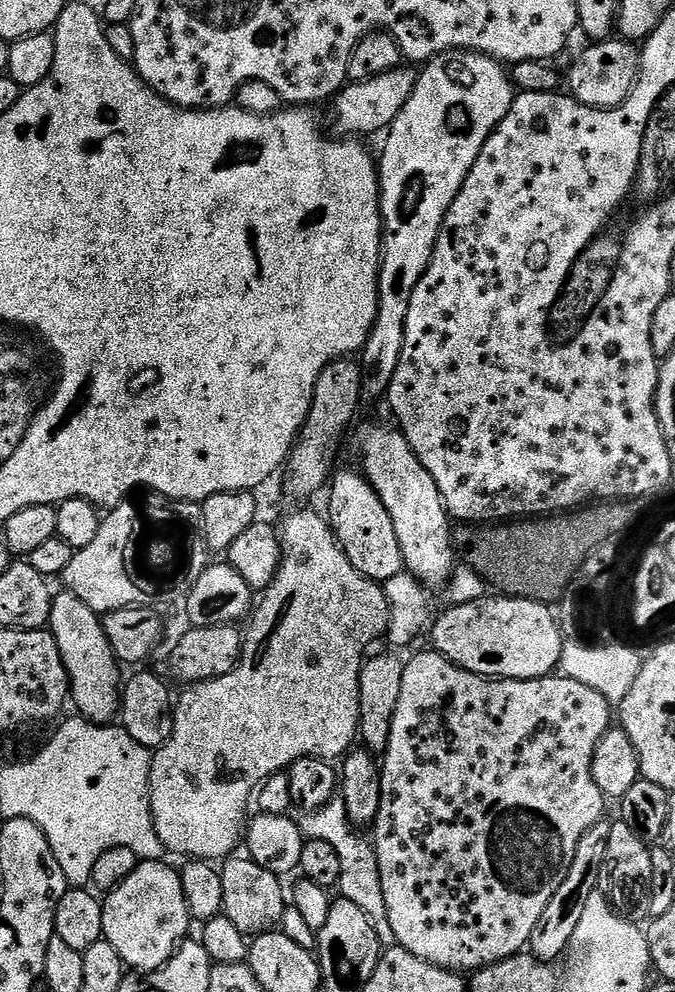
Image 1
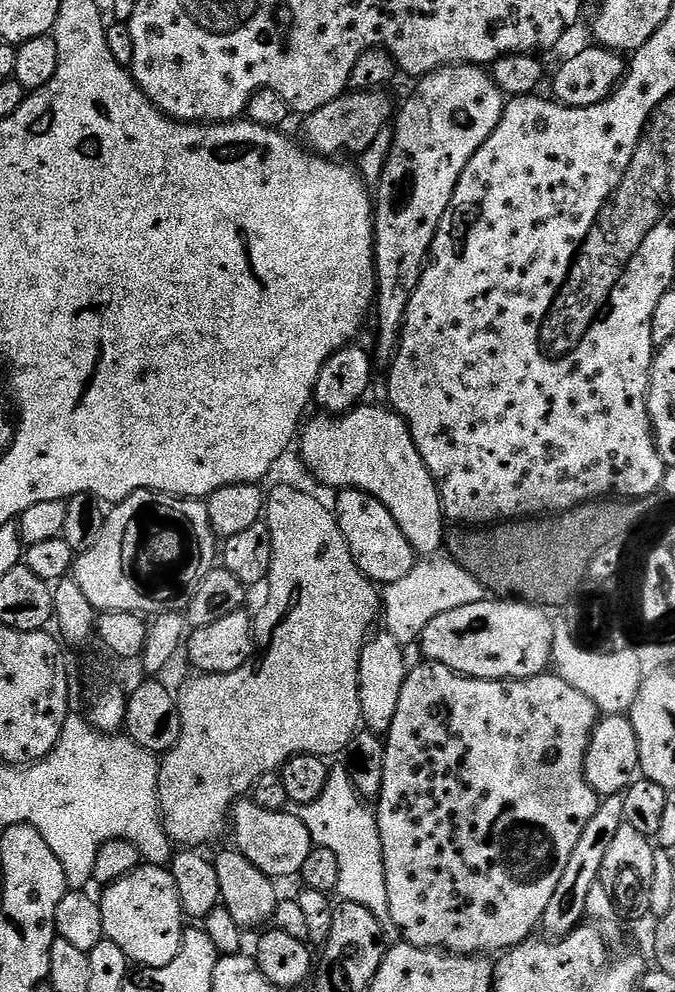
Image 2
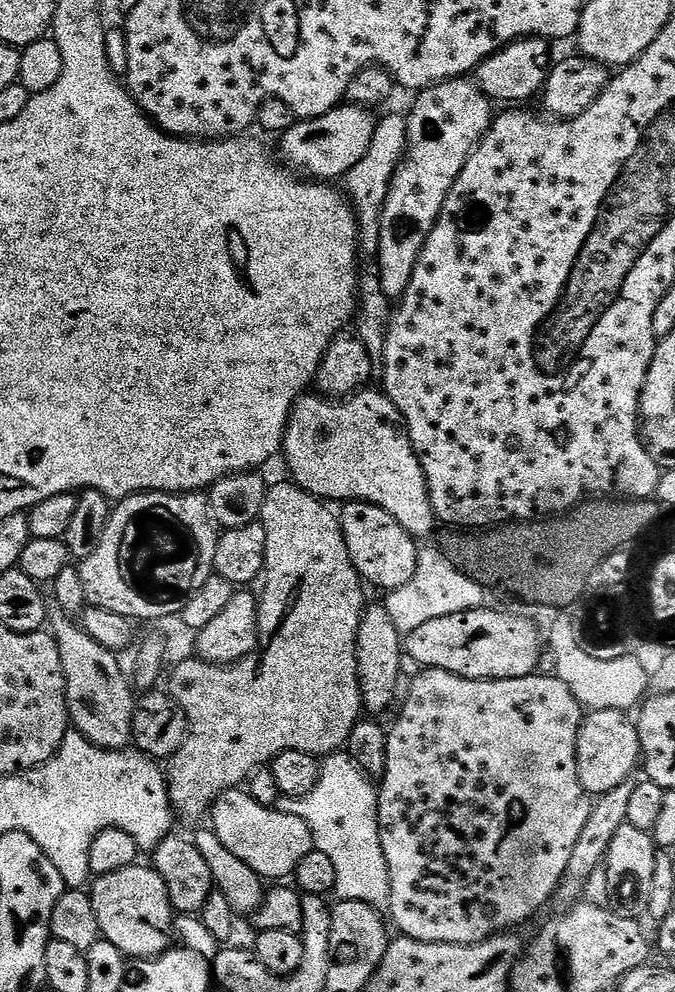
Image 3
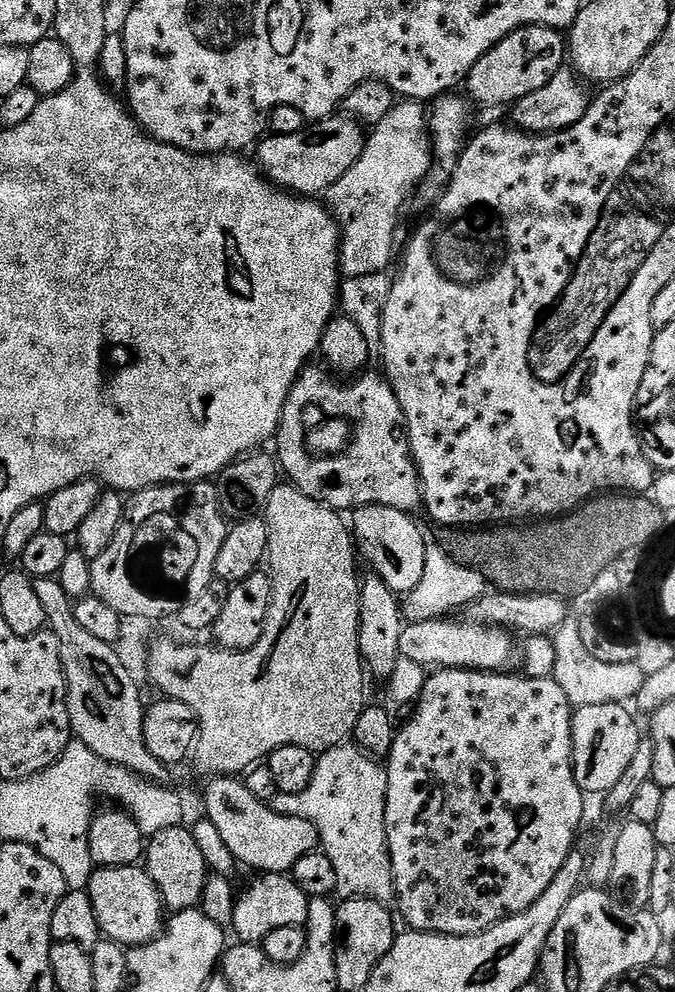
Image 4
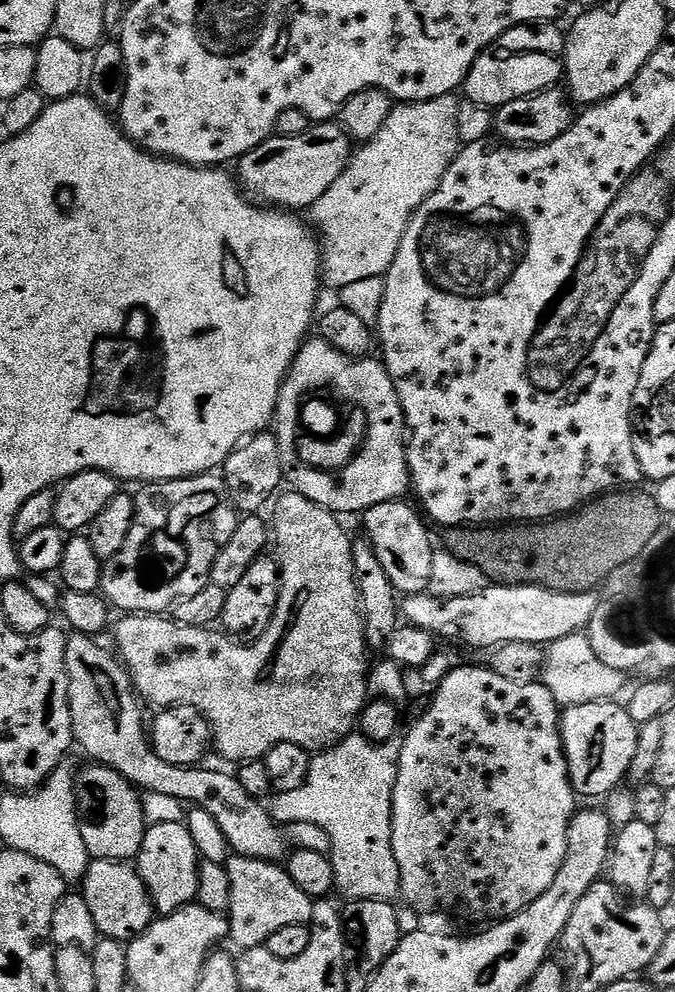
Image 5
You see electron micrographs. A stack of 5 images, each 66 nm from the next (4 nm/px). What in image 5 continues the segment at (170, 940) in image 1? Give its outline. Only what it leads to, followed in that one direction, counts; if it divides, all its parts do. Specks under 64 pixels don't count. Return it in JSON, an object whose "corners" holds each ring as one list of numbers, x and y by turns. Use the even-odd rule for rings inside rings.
{"corners":[[92,860,82,881,82,895,101,937,131,942,151,926,154,919,152,900,140,873,131,863,118,860]]}

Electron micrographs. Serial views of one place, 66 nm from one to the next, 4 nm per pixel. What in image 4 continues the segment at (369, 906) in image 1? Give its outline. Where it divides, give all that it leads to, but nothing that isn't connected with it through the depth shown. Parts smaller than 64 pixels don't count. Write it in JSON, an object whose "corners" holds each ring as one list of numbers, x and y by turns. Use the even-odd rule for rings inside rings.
{"corners":[[345,742,336,748,319,753,314,778,310,786,298,794,277,795,270,801,270,807,278,814,294,818,306,818,320,835,320,848,325,856,334,862,334,874,338,874,335,895,340,900,376,900,387,905,394,896,392,859,386,838,386,790,388,769,379,759,373,758,355,743]]}

